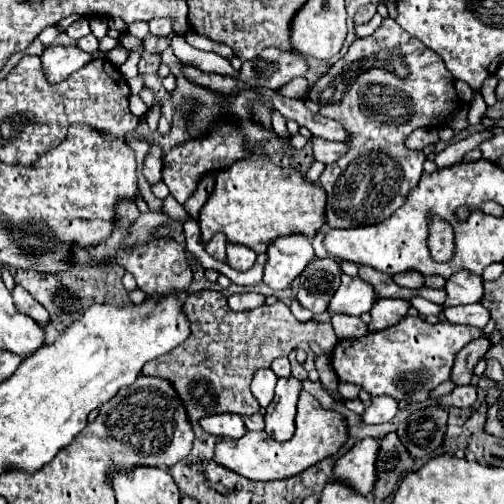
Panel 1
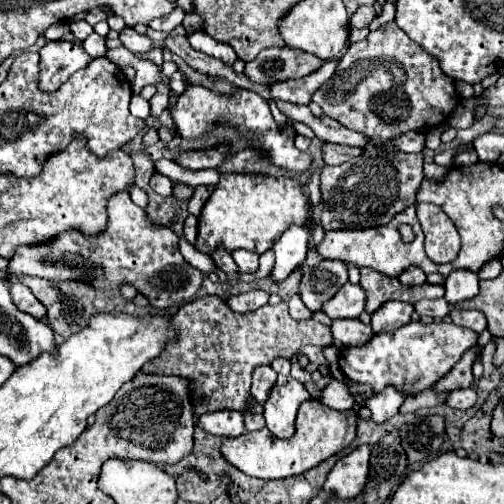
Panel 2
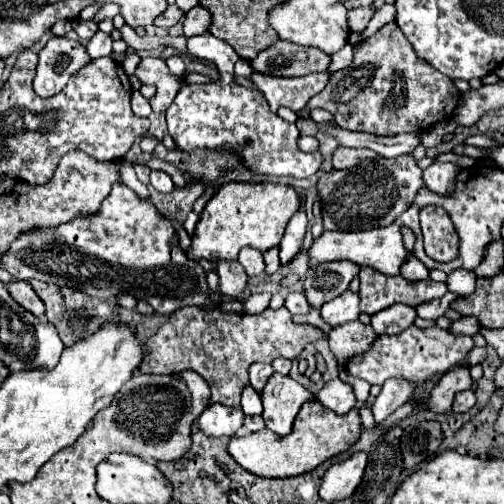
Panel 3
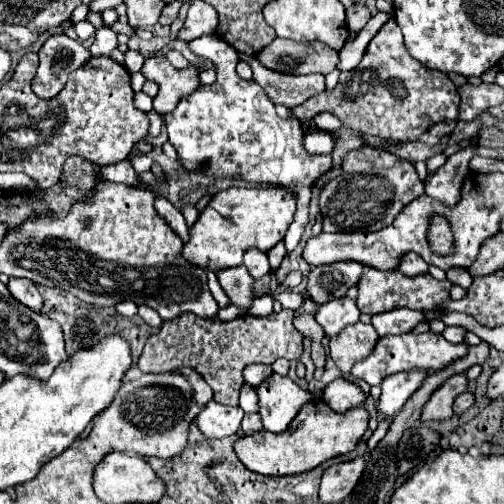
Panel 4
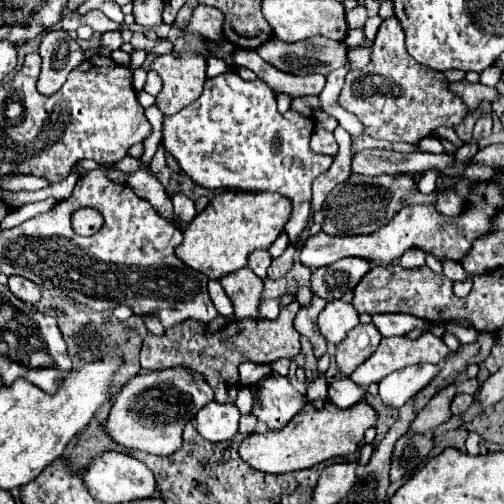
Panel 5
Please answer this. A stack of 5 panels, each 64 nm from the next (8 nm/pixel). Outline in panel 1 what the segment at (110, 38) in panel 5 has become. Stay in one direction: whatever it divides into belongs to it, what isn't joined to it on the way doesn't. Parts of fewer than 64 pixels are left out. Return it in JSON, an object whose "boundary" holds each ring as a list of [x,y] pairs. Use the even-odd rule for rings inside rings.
{"boundary":[[[88,34],[88,36],[80,38],[80,40],[78,40],[78,46],[80,46],[82,50],[86,50],[88,54],[94,54],[94,52],[100,50],[100,48],[98,48],[98,38],[96,38],[94,34]]]}

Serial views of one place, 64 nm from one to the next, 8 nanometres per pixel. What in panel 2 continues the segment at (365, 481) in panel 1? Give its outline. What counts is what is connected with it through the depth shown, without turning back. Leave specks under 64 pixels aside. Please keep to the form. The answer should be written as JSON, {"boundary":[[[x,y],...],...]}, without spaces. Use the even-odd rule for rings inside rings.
{"boundary":[[[360,446],[348,456],[340,458],[322,486],[324,496],[340,500],[356,498],[364,490],[368,464],[370,464],[370,446]]]}

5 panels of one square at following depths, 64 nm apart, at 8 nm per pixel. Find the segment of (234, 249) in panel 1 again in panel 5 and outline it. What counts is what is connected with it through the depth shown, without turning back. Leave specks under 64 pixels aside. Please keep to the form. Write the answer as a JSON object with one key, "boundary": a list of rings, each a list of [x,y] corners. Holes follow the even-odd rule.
{"boundary":[[[256,250],[256,252],[252,252],[252,256],[248,258],[248,268],[250,268],[256,276],[266,278],[266,268],[270,266],[270,262],[272,262],[272,256],[270,256],[268,250]]]}

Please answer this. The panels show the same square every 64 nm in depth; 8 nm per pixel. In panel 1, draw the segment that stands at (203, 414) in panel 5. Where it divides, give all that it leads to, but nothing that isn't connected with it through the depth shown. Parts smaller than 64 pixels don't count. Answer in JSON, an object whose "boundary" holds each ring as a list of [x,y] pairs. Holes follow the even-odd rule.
{"boundary":[[[216,414],[216,416],[206,416],[200,420],[200,426],[218,438],[242,438],[246,434],[246,426],[242,422],[242,416],[236,414]]]}

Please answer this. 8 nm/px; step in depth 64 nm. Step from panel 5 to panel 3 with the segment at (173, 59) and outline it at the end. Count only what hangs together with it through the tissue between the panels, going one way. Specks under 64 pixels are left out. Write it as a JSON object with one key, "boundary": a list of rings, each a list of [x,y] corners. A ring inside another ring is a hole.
{"boundary":[[[142,58],[140,66],[136,68],[136,76],[142,85],[156,86],[156,96],[150,100],[154,110],[170,108],[176,94],[184,88],[184,76],[176,76],[168,70],[162,58]]]}

